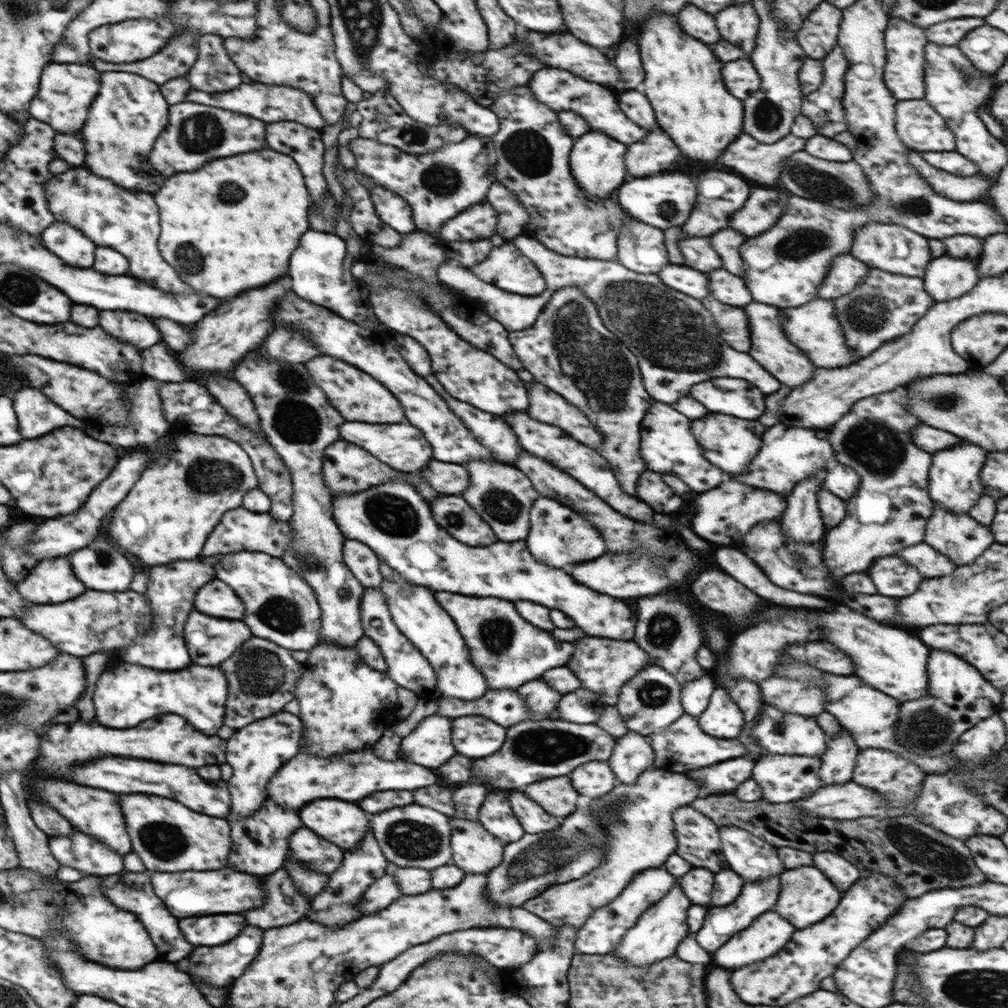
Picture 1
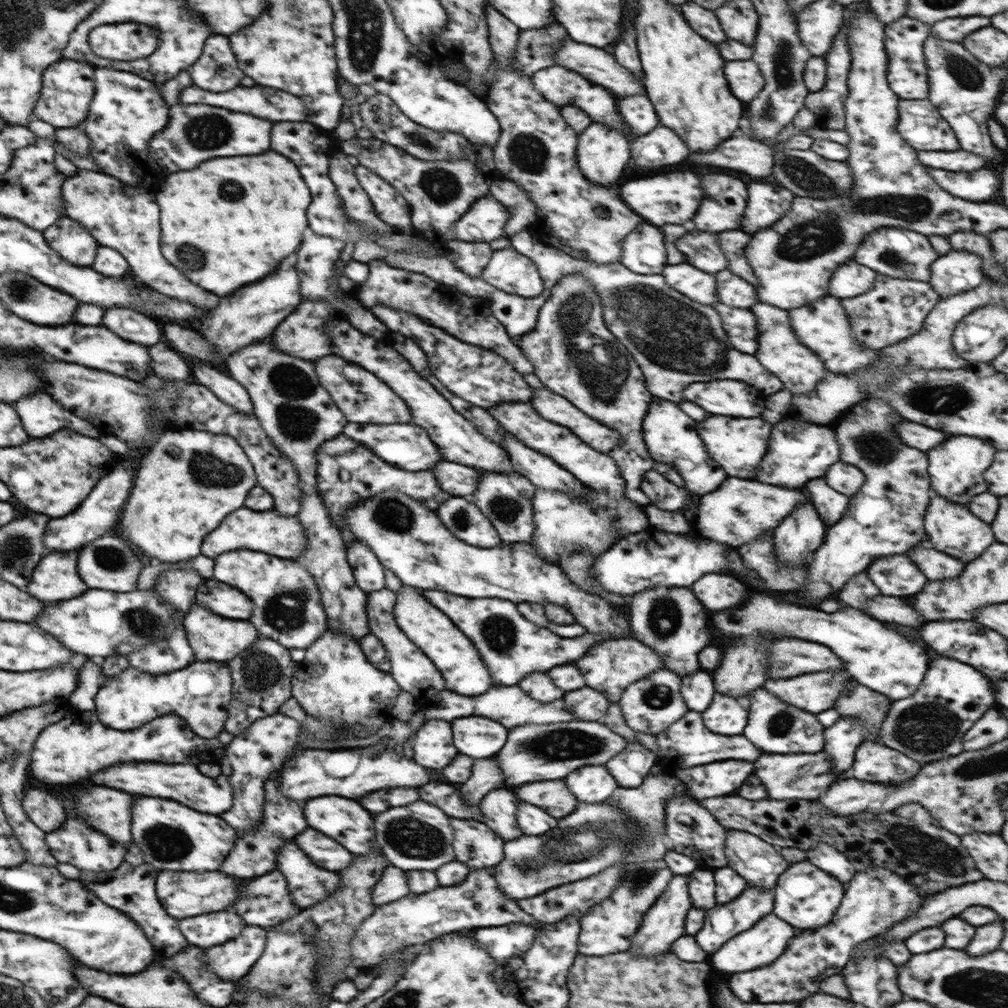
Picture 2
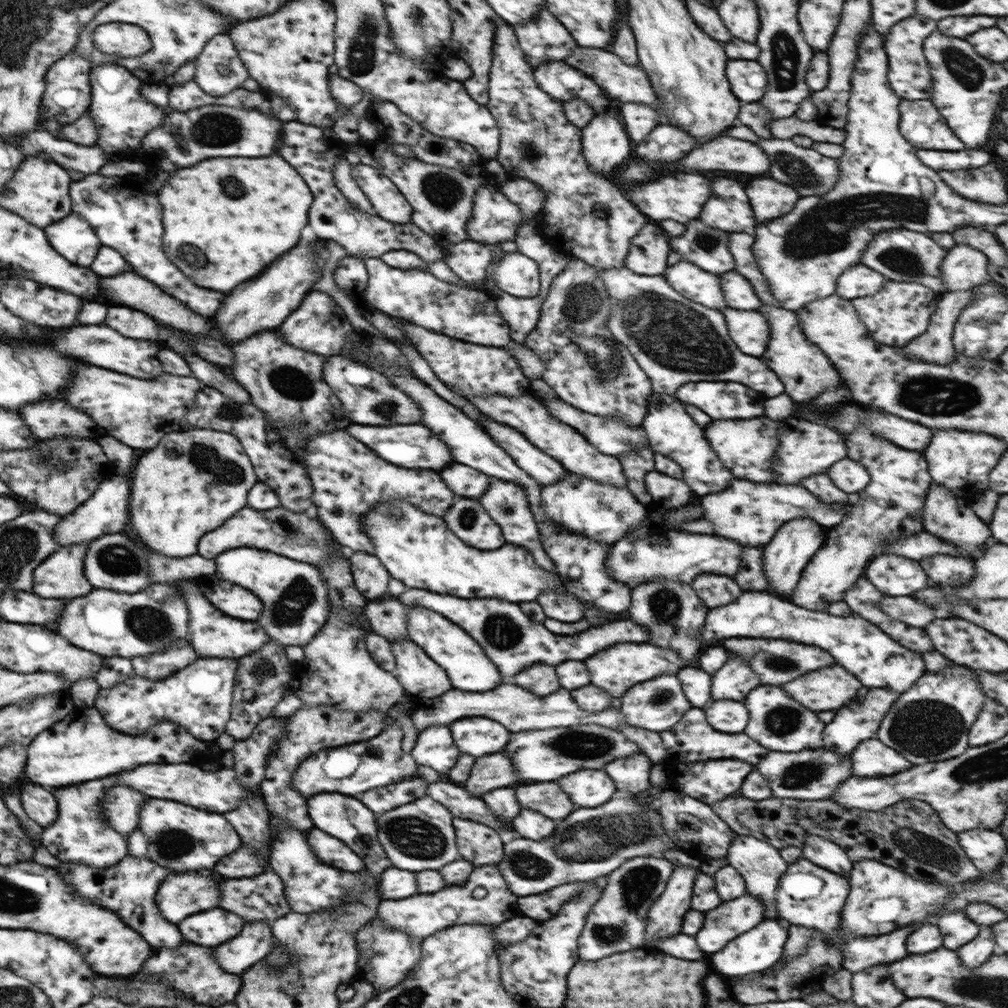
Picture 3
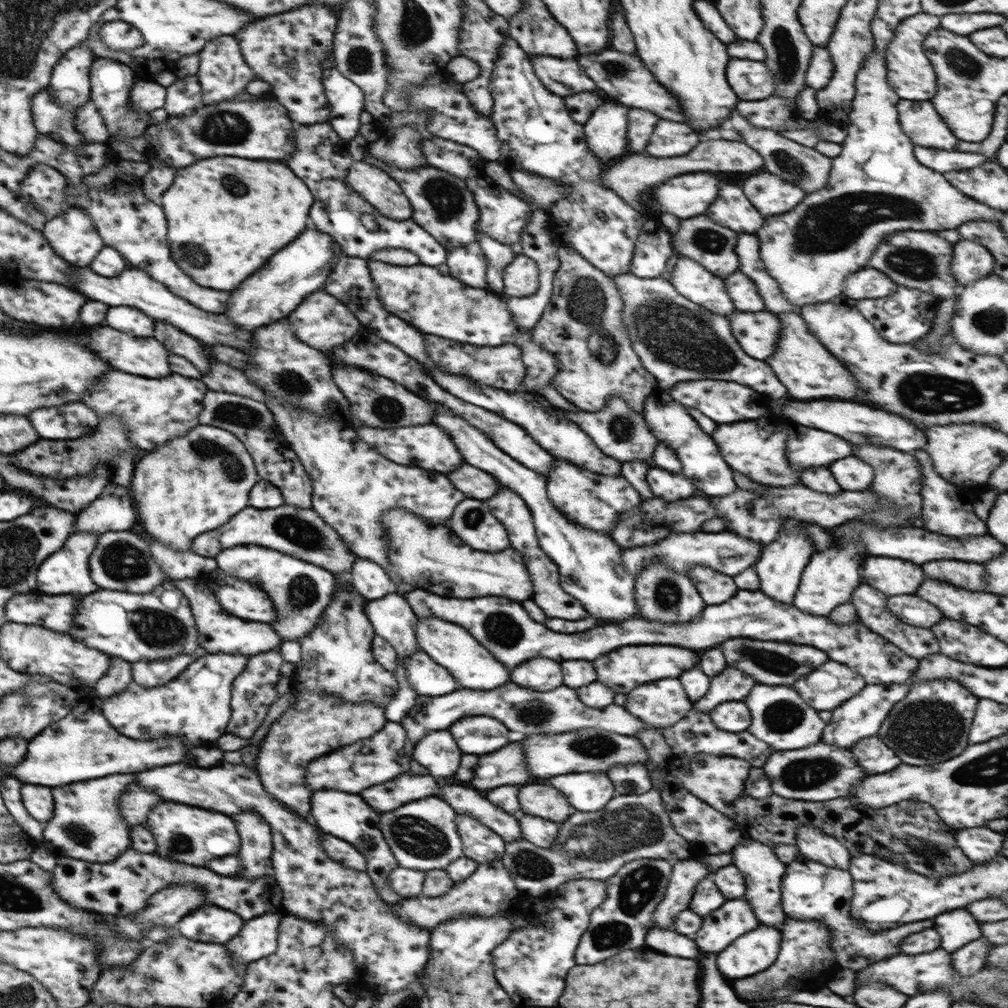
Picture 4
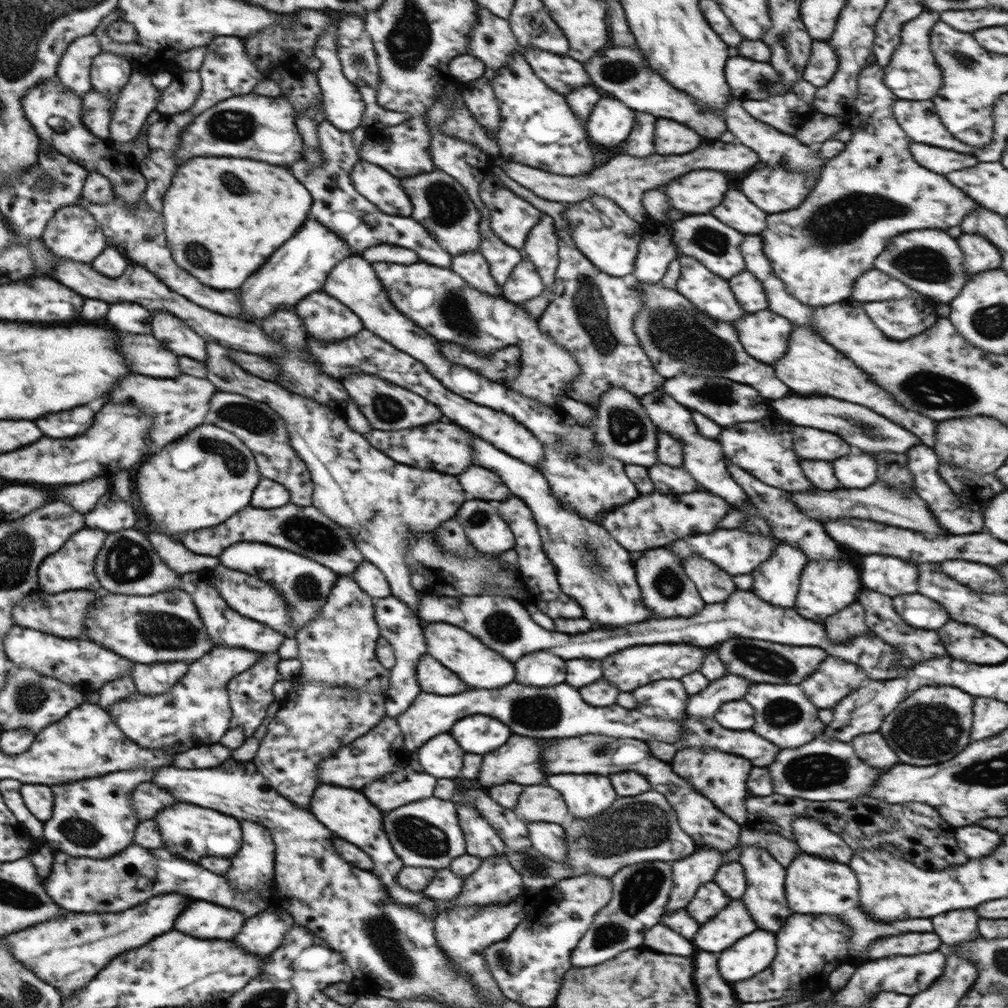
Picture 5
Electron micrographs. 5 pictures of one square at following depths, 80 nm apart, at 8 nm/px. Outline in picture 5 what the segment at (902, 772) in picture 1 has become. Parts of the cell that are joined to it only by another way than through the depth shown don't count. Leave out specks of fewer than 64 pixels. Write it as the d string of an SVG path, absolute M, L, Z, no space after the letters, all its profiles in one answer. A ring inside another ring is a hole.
M879 732L861 734L852 740L853 749L868 766L890 768L898 762L894 749L882 738Z

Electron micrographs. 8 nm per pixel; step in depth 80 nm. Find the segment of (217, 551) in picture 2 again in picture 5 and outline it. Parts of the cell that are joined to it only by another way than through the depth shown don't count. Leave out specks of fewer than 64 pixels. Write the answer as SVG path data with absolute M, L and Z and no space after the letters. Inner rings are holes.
M291 503L284 504L278 509L260 510L252 506L242 508L242 512L236 512L224 524L202 530L202 532L192 532L190 536L182 540L182 544L188 550L196 554L204 554L204 556L216 557L222 554L222 550L236 542L262 542L262 544L290 550L310 560L315 560L339 576L350 576L361 562L366 561L357 549L352 535L345 528L332 522L326 515L322 515L322 512L314 506L298 507Z

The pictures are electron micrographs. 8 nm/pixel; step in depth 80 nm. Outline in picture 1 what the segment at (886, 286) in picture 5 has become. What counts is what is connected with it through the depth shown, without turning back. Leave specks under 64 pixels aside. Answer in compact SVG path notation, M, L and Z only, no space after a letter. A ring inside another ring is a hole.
M851 253L835 256L818 287L817 298L828 300L845 295L868 274L868 269L867 264L854 258Z

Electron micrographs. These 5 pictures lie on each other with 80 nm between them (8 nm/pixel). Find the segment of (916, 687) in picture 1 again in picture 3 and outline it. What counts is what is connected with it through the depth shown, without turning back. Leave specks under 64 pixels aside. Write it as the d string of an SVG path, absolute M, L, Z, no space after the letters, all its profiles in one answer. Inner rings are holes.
M744 591L744 594L722 608L708 610L706 626L702 628L702 642L714 644L724 638L782 638L798 640L804 644L814 644L828 650L836 662L860 680L864 689L887 688L896 694L904 694L925 673L922 655L904 648L878 626L860 618L858 614L850 616L830 616L826 612L810 612L798 608L792 601L784 602L780 598L768 596L764 592Z

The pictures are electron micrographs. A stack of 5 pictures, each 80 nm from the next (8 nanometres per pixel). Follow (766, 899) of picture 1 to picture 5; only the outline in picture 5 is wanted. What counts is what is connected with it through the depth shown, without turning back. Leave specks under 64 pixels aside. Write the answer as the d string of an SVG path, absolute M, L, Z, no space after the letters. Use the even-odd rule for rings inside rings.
M733 899L722 912L712 920L702 924L694 936L694 946L704 952L722 952L730 948L736 940L756 930L754 920L750 918L746 906L740 899Z

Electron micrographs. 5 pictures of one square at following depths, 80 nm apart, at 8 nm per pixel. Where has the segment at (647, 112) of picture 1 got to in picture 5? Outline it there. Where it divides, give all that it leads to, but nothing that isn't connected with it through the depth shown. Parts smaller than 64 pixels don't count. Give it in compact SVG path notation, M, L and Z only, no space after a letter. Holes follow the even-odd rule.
M638 112L635 118L632 132L628 135L627 140L618 148L618 154L630 155L636 158L646 158L654 154L654 126L657 118L651 114Z

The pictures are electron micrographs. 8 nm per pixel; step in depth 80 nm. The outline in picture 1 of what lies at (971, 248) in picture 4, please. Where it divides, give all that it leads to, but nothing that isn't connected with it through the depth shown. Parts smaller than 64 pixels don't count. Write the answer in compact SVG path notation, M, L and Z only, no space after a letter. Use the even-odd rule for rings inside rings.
M944 254L926 265L923 283L926 292L937 303L958 298L973 290L980 279L977 259L952 258Z

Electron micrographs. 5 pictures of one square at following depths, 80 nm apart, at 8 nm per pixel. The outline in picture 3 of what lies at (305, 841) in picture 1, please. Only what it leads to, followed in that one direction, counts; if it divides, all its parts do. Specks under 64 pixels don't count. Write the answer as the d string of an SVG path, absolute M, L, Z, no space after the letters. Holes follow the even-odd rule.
M318 828L308 832L306 842L314 850L314 854L328 866L334 866L346 872L358 872L364 866L362 858L356 856L350 848L346 848L346 844L342 844L340 840L336 840L334 836Z

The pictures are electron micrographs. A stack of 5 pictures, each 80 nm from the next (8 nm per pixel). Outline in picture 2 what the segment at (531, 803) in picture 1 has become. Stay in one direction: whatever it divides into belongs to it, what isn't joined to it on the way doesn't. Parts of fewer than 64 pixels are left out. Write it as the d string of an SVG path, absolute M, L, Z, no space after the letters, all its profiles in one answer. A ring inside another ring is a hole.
M518 800L516 811L517 825L524 835L540 836L559 824L559 819L544 812L543 808Z

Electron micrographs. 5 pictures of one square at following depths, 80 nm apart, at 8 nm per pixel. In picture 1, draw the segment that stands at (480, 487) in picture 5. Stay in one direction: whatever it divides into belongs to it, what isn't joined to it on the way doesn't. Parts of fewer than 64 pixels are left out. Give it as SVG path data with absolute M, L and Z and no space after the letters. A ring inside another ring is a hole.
M431 460L416 473L442 495L460 495L470 484L468 471L461 464Z

